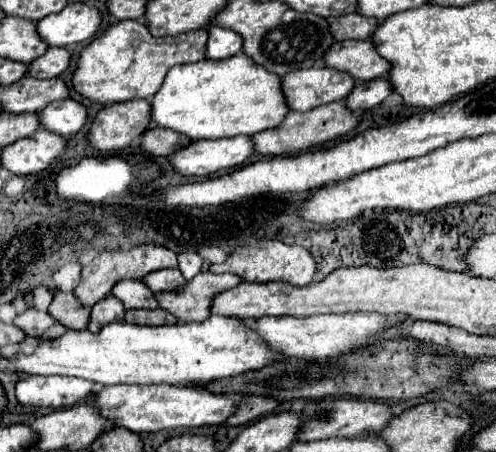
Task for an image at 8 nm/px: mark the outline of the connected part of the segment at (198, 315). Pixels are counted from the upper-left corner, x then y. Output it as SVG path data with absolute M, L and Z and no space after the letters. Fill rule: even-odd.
M201 272L177 292L159 292L155 298L159 306L171 312L181 322L203 322L211 314L213 296L225 292L241 282L235 274Z

